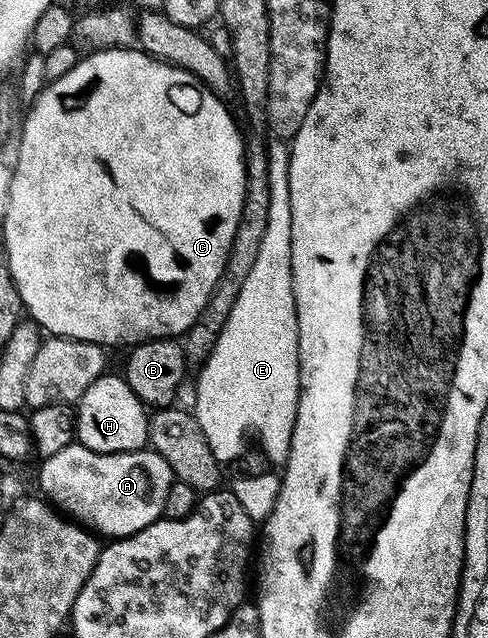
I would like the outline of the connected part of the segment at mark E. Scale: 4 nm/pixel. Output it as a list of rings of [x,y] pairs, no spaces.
[[[273,137],[266,145],[268,198],[267,227],[260,242],[259,255],[247,281],[243,282],[230,316],[219,333],[218,341],[208,359],[201,364],[197,379],[197,407],[195,414],[211,453],[217,462],[225,465],[228,459],[237,459],[245,451],[245,438],[254,435],[261,442],[271,462],[284,465],[289,459],[291,437],[295,429],[297,406],[301,396],[301,370],[297,360],[297,306],[293,296],[291,269],[291,185],[289,184],[290,148]]]

